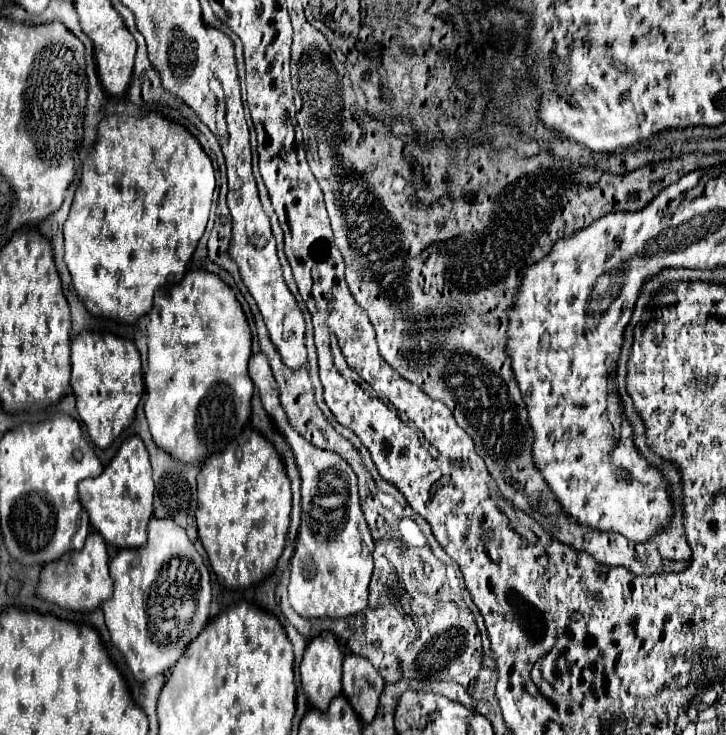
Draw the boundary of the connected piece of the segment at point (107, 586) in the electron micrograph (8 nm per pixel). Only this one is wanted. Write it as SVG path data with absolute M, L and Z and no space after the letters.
M89 533L85 547L75 553L65 553L59 561L45 565L41 571L41 581L37 587L37 595L47 603L55 603L63 609L73 611L93 611L97 609L107 597L111 597L111 577L109 577L109 555L107 545L99 533Z

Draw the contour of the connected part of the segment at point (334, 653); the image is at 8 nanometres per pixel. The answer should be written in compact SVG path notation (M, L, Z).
M319 633L307 645L301 665L301 683L309 703L327 711L329 701L341 693L343 651L333 633Z

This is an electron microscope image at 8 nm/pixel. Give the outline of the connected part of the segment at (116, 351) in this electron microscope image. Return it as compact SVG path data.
M83 331L71 341L71 367L71 387L77 399L77 413L85 423L91 441L105 449L125 427L131 425L137 403L141 401L145 387L139 351L129 339L111 333Z

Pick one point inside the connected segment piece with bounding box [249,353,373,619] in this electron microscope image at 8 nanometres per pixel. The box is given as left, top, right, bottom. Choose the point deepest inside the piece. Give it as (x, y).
(330, 570)

